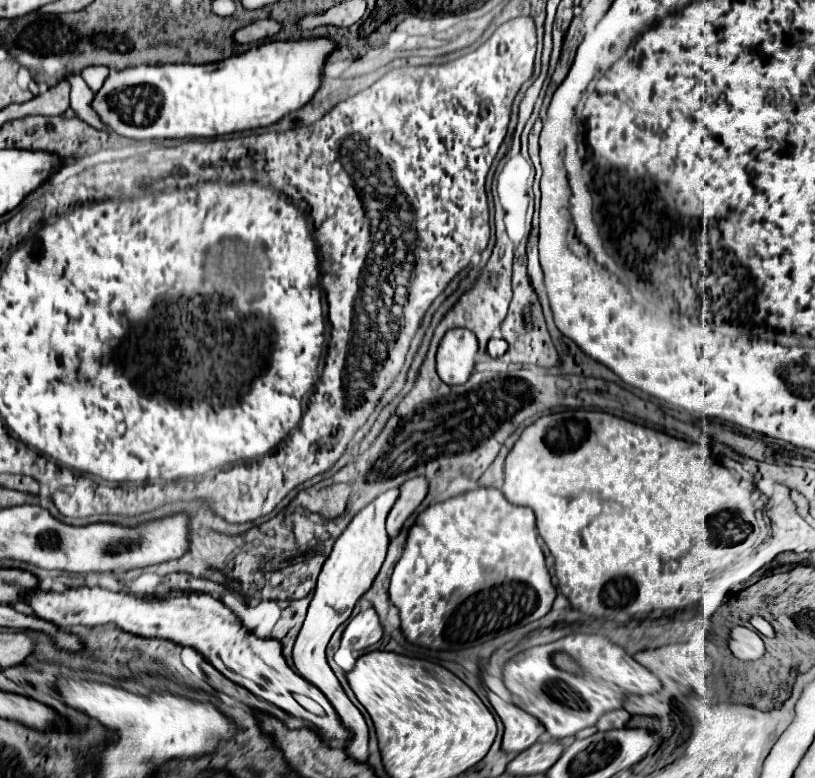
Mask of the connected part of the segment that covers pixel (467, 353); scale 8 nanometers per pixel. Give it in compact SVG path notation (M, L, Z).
M466 328L448 330L448 334L442 338L436 354L438 364L438 376L448 386L464 384L476 364L478 354L478 340L476 336Z

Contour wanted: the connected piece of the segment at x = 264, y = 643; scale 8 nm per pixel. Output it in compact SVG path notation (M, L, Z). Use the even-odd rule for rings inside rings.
M82 586L82 588L68 588L64 592L56 590L34 590L32 594L24 594L22 598L24 604L32 608L32 614L48 620L56 626L102 626L102 624L116 624L124 632L132 632L136 636L146 636L146 638L166 638L182 646L192 646L196 648L206 660L220 670L226 678L232 682L244 686L258 698L276 704L284 712L302 718L310 722L314 732L318 732L326 742L338 742L344 744L352 740L352 732L340 722L340 716L336 714L334 706L312 686L306 678L296 674L292 670L284 656L282 656L282 646L276 640L260 640L254 634L248 634L240 618L222 602L216 598L202 594L202 592L184 592L180 596L154 596L154 598L142 598L134 596L128 592L114 592L102 586ZM294 694L302 694L312 698L324 708L324 716L316 716L308 710L304 710L296 700Z

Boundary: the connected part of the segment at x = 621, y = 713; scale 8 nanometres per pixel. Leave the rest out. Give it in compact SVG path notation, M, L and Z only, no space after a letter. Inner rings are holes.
M620 708L620 710L612 710L612 712L606 712L606 714L604 714L604 716L598 720L596 728L598 728L598 730L624 728L628 720L630 720L630 714L628 714L624 708Z

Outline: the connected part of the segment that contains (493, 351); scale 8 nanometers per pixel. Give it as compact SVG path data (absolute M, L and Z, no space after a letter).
M492 338L492 340L488 342L488 354L490 354L492 358L502 356L506 350L508 350L508 344L506 344L502 338Z

